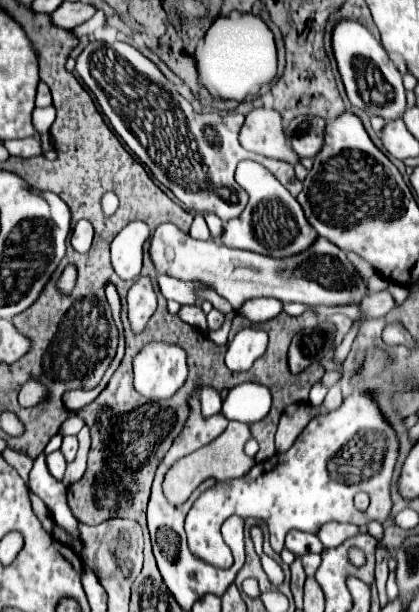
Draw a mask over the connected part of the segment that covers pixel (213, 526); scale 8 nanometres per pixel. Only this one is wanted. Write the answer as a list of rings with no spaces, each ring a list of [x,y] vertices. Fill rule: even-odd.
[[[354,392],[338,410],[314,416],[286,452],[278,452],[270,460],[254,464],[254,468],[240,478],[216,482],[202,492],[186,516],[188,546],[208,564],[228,568],[232,554],[220,540],[220,524],[232,514],[266,520],[272,550],[278,554],[290,530],[316,534],[326,522],[348,522],[356,526],[366,526],[368,520],[382,522],[392,508],[390,482],[396,456],[398,442],[394,430],[380,416],[368,392]],[[360,490],[370,496],[368,512],[356,512],[352,504],[354,494]]]

